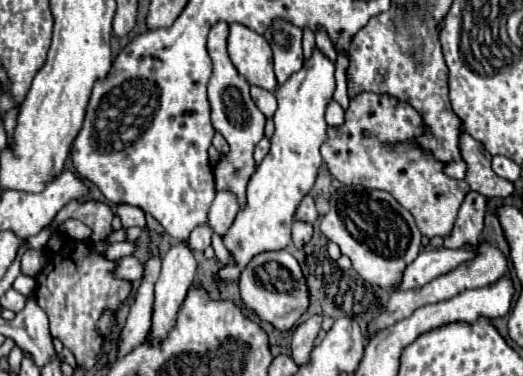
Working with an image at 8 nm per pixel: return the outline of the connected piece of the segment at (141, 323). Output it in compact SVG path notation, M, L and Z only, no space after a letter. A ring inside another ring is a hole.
M150 250L148 260L144 262L144 276L140 286L134 292L134 300L130 306L128 320L122 328L122 352L118 352L118 358L122 358L142 336L148 336L152 326L152 304L154 304L154 284L160 274L160 252Z

